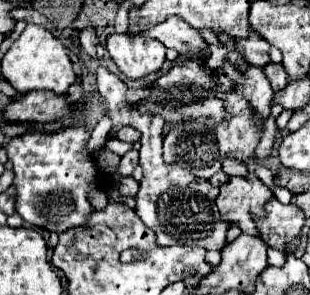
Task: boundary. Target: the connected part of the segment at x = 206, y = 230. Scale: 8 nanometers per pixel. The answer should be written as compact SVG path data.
M103 66L97 72L97 88L105 100L107 116L113 122L111 132L121 130L123 126L133 126L141 132L141 168L143 180L137 194L137 216L145 222L147 228L155 232L157 246L199 246L205 250L221 250L225 246L225 234L229 226L221 220L219 210L215 208L215 198L219 196L219 188L211 186L209 180L199 180L191 176L185 168L175 164L165 164L161 156L161 142L163 142L163 124L161 116L141 114L135 104L127 102L127 86L115 74L105 70Z

